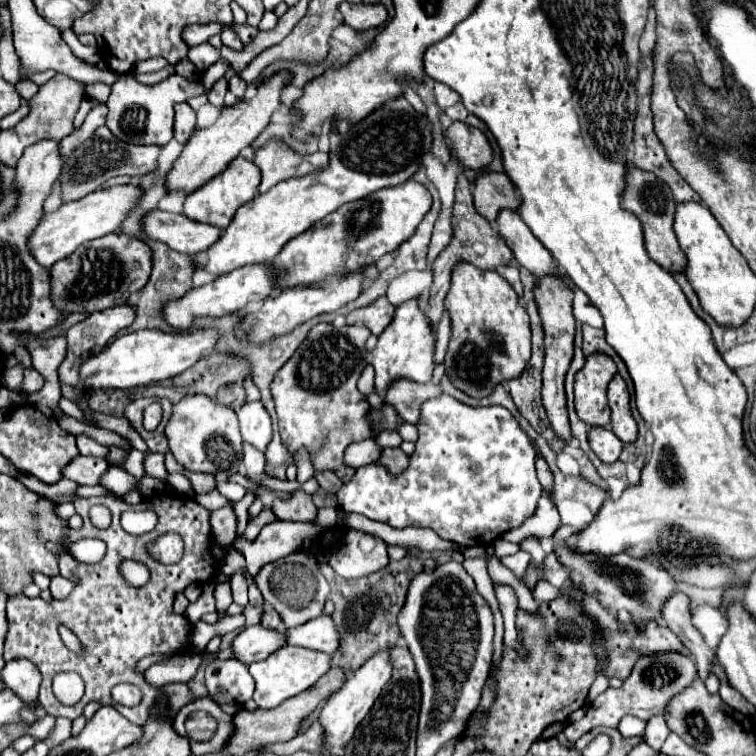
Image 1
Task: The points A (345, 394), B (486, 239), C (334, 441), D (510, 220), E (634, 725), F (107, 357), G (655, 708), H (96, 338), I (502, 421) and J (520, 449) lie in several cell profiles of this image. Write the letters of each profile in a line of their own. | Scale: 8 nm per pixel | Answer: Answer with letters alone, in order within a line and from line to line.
A C
B
D
E
F
G
H
I J

